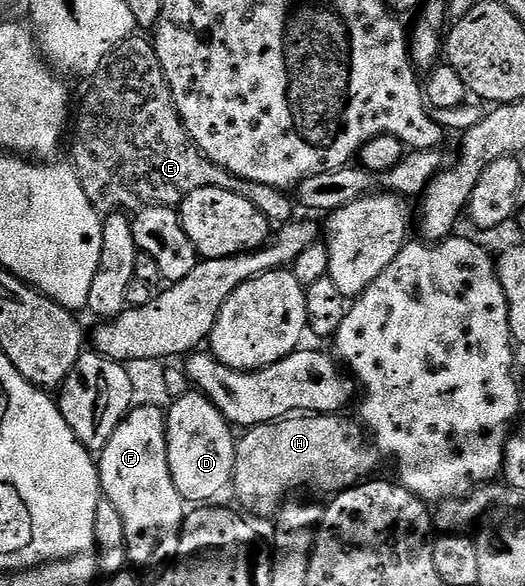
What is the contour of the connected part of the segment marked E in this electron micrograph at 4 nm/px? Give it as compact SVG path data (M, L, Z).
M134 32L104 57L104 66L107 69L103 71L104 82L96 86L96 98L92 94L86 95L80 102L80 111L77 114L75 111L74 114L74 129L70 134L70 165L75 171L82 171L83 177L87 179L84 182L84 191L90 204L101 212L135 212L146 206L176 208L186 196L190 196L190 192L198 192L198 188L206 183L210 188L222 188L226 192L234 192L250 200L250 204L254 204L254 208L258 208L258 212L262 212L268 217L269 223L277 227L293 221L294 198L289 191L234 176L226 172L226 168L218 168L218 164L210 162L192 143L192 137L186 132L178 116L178 108L174 104L166 72L162 72L162 64L156 55L153 39L143 38L140 34L143 33Z

